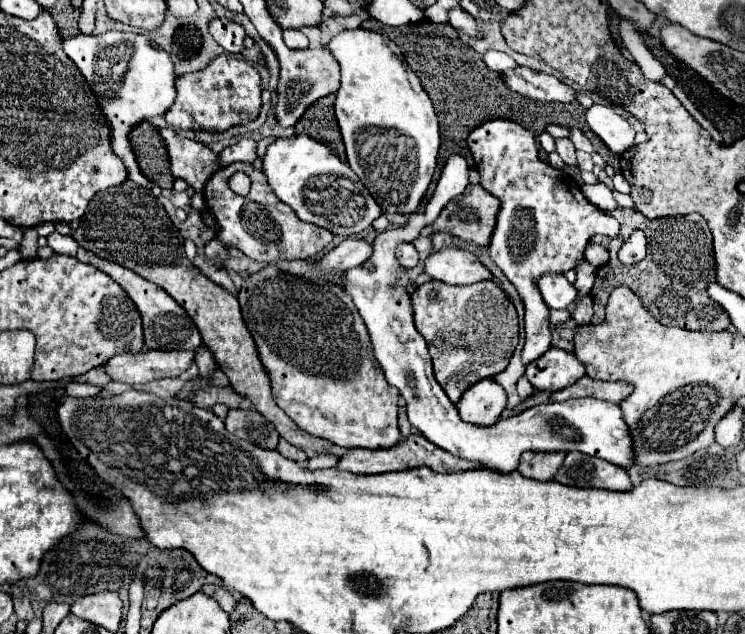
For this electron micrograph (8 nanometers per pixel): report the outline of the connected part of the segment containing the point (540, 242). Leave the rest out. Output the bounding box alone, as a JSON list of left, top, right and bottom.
[468,119,620,365]

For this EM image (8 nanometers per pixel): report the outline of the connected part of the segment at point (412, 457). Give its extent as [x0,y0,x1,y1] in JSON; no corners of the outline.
[336,433,480,473]

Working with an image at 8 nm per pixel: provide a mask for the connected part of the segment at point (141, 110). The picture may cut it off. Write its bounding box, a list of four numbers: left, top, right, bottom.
[62,31,176,197]

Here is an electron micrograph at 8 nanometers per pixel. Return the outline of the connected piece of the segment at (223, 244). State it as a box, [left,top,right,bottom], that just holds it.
[204,163,332,263]

